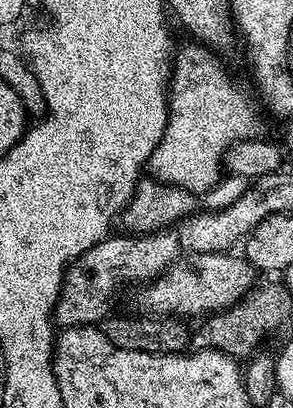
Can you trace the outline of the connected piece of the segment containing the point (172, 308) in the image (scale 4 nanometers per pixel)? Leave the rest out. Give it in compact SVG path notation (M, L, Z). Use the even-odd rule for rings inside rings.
M205 251L184 253L173 259L172 264L165 271L160 272L155 279L143 284L144 288L140 291L140 303L144 306L143 310L145 312L153 315L171 315L173 317L198 315L197 317L207 317L213 312L226 310L239 302L254 284L252 275L254 276L252 264L236 253L225 253L222 251L215 251L214 253L206 253Z

